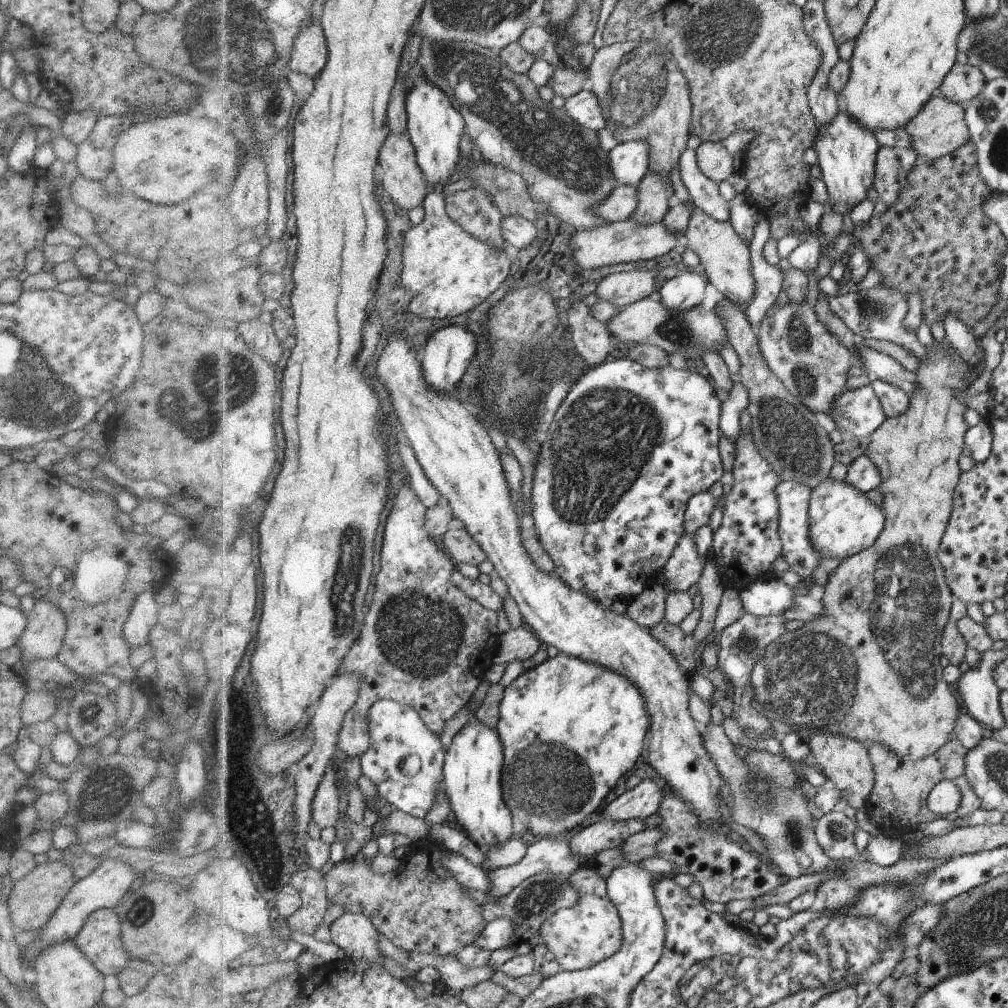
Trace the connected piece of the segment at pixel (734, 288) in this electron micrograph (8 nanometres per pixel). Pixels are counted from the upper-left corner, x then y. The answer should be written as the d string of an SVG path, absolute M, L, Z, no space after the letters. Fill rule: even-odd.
M678 168L672 170L670 181L675 190L675 199L690 206L691 218L687 224L688 230L684 234L687 248L699 256L702 266L705 268L706 276L716 286L716 290L728 300L736 302L744 310L753 300L757 288L757 281L753 275L752 251L749 249L749 242L746 242L746 239L737 233L729 219L718 222L716 218L706 214L705 211L701 210L698 214L696 213L698 206L692 202L690 192L686 190L683 184Z

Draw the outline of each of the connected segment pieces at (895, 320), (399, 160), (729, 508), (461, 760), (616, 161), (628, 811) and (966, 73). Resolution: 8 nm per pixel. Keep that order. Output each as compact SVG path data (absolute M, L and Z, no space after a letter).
M871 287L868 290L860 290L860 292L852 291L839 296L829 296L827 301L835 316L840 317L840 320L852 330L858 339L888 340L888 342L902 346L918 359L928 352L929 346L922 345L916 337L916 332L904 326L904 318L910 305L902 292L892 290L892 288L888 290L888 288Z
M391 134L382 149L380 164L384 170L383 188L401 208L412 210L417 206L425 206L426 199L432 190L426 172L418 162L417 146L411 134Z
M742 432L735 444L736 460L732 468L732 490L726 504L720 528L713 532L712 546L706 560L713 560L727 587L739 590L760 578L774 577L772 566L782 553L780 540L780 501L777 498L778 473L762 458L754 446L753 434Z
M472 718L455 736L447 750L445 764L445 791L447 792L457 822L462 825L467 838L484 851L487 847L508 842L514 835L516 823L506 802L502 780L505 753L498 731Z
M635 140L618 143L608 154L618 185L637 186L644 181L649 172L649 142Z
M642 779L642 782L630 790L621 790L607 803L601 813L601 820L624 822L627 820L645 820L654 816L664 798L664 790L654 780Z
M956 64L942 82L940 92L950 102L965 106L982 92L987 81L978 67Z

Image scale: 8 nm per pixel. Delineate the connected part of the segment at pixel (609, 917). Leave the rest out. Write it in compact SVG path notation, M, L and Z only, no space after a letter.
M592 864L582 866L570 874L568 886L578 892L576 904L570 908L558 909L540 925L540 938L552 952L562 971L590 968L605 961L621 949L624 941L624 927L618 918L618 909L607 894L606 879Z

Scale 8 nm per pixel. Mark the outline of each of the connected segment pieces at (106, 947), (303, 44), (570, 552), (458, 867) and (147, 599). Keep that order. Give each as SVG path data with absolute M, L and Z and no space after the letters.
M115 908L95 910L84 922L74 942L84 956L104 975L117 975L129 960L120 938L120 918Z
M314 20L312 26L306 28L296 38L290 69L308 74L316 79L326 68L328 56L330 56L330 52L328 52L325 28L322 22Z
M620 358L594 365L580 376L554 415L554 420L548 428L547 439L541 444L538 468L533 473L532 480L532 518L539 541L554 563L554 573L572 590L589 594L606 608L616 600L629 603L644 593L644 588L650 584L650 580L654 580L654 572L658 568L664 568L674 548L678 546L678 540L683 535L688 500L696 494L709 492L708 488L722 478L722 464L718 456L718 440L720 440L718 418L720 418L720 402L714 396L714 388L706 378L690 372L687 367L676 369L669 364L664 368L650 369L634 362L633 359Z
M448 850L445 853L444 866L458 878L458 882L461 882L467 889L474 888L474 890L488 893L490 880L488 880L487 871L467 860L464 854Z
M142 590L138 594L129 617L123 626L124 640L132 647L148 643L148 634L157 624L158 604L154 599L153 590Z

